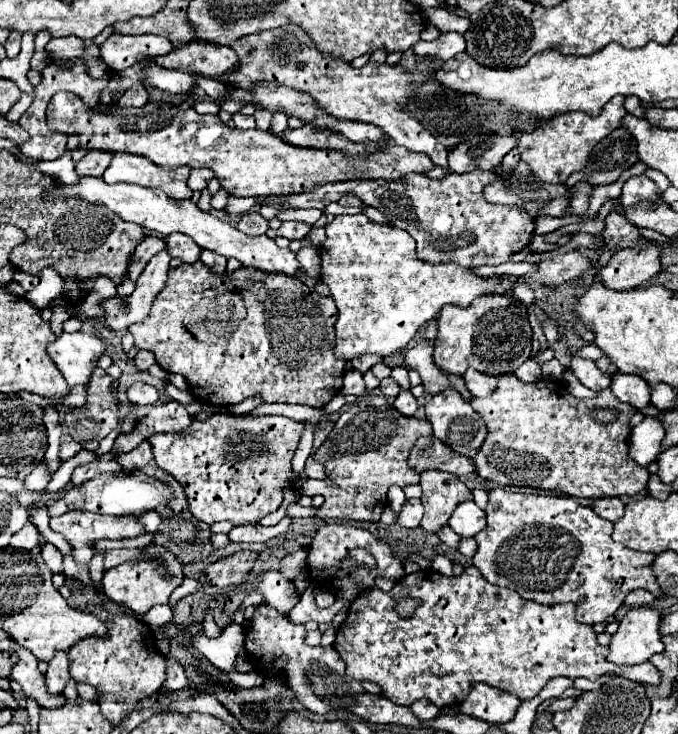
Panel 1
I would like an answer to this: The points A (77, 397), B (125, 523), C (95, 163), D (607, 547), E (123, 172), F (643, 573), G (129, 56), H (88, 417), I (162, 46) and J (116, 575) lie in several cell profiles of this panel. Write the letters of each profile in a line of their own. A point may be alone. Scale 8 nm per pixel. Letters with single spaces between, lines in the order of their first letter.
A
B
C
D F
E
G I
H
J

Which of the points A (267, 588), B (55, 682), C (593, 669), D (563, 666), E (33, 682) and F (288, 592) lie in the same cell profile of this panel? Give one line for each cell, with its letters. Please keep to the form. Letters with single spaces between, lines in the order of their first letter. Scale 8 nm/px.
A F
B
C D
E

